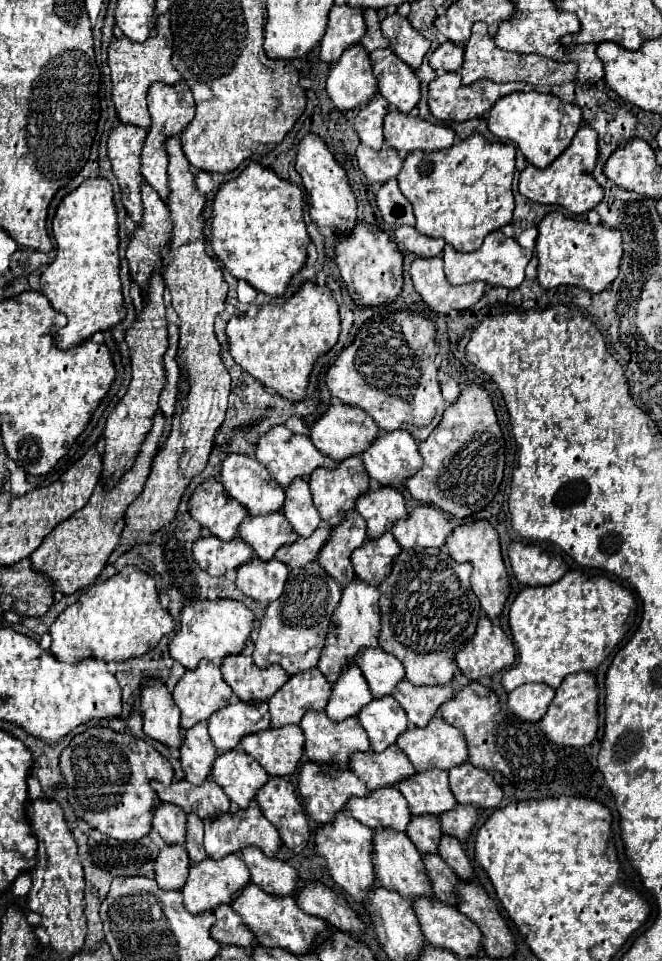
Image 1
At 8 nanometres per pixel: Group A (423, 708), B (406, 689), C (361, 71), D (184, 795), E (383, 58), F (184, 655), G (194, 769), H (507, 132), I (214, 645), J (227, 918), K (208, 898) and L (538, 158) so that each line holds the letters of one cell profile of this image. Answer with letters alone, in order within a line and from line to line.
A B
C
D
E
F I
G
H L
J
K

